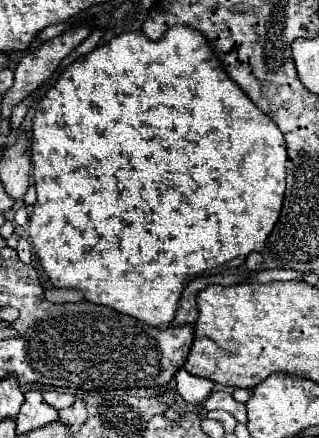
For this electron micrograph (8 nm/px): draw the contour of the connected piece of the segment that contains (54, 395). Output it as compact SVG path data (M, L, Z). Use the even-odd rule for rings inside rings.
M42 392L42 396L44 396L44 402L50 404L52 408L56 408L56 410L68 408L74 402L74 396L72 394L64 394L64 392Z

